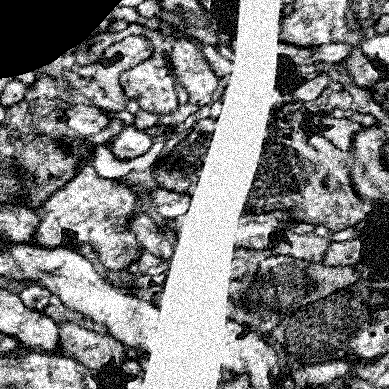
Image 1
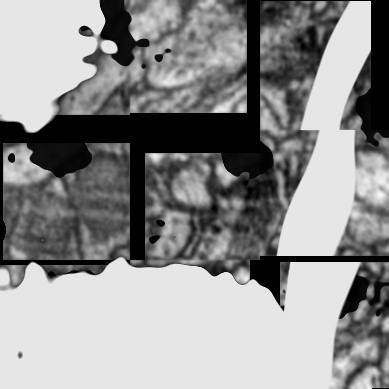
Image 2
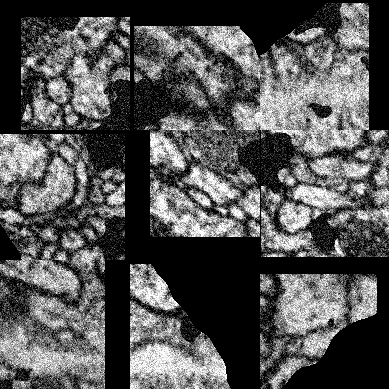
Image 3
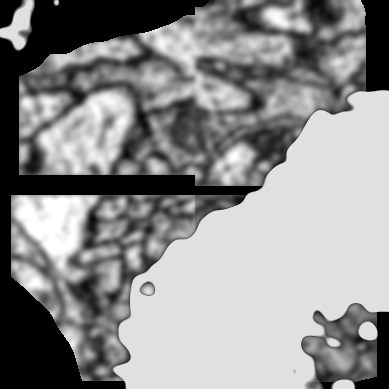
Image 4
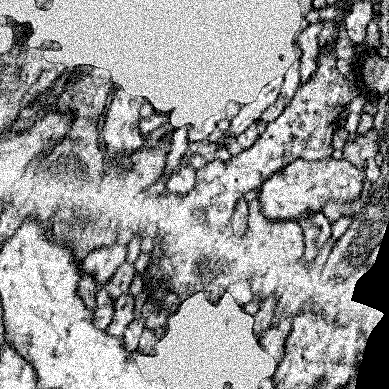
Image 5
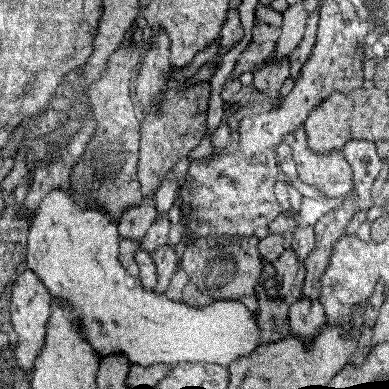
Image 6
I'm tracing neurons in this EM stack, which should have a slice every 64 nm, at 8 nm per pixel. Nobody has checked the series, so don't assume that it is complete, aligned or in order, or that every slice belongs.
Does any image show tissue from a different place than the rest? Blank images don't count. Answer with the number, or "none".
none

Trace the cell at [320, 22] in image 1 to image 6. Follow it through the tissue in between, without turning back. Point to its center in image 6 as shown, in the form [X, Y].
[355, 267]

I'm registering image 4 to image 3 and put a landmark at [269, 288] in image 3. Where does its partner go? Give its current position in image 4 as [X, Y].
[80, 211]

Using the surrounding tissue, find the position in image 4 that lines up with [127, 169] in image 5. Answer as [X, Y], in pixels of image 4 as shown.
[223, 178]

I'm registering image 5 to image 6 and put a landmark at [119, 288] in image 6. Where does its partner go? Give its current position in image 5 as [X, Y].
[78, 316]

